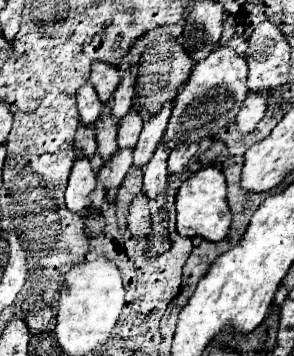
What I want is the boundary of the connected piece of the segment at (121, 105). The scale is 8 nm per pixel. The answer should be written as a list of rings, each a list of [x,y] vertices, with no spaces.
[[[126,72],[126,74],[122,76],[120,86],[116,88],[116,92],[114,92],[114,96],[112,96],[112,104],[114,104],[114,106],[112,106],[110,114],[112,114],[114,124],[120,124],[120,120],[124,118],[124,114],[130,112],[130,108],[132,108],[132,98],[134,98],[134,76],[132,76],[132,72]]]

